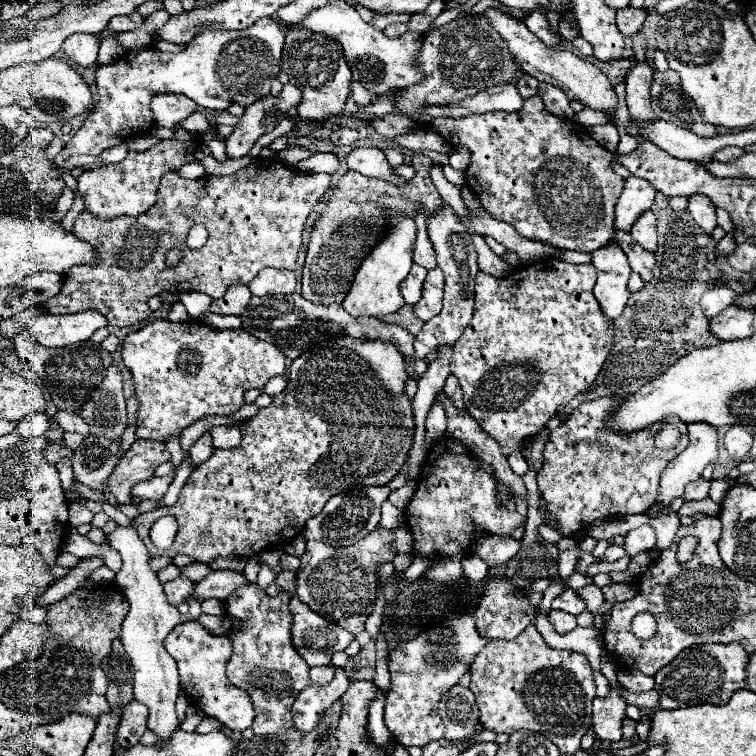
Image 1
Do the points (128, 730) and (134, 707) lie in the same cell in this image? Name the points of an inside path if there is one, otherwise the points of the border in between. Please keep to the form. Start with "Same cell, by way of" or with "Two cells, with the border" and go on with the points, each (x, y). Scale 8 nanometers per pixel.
Same cell, by way of (131, 719)

